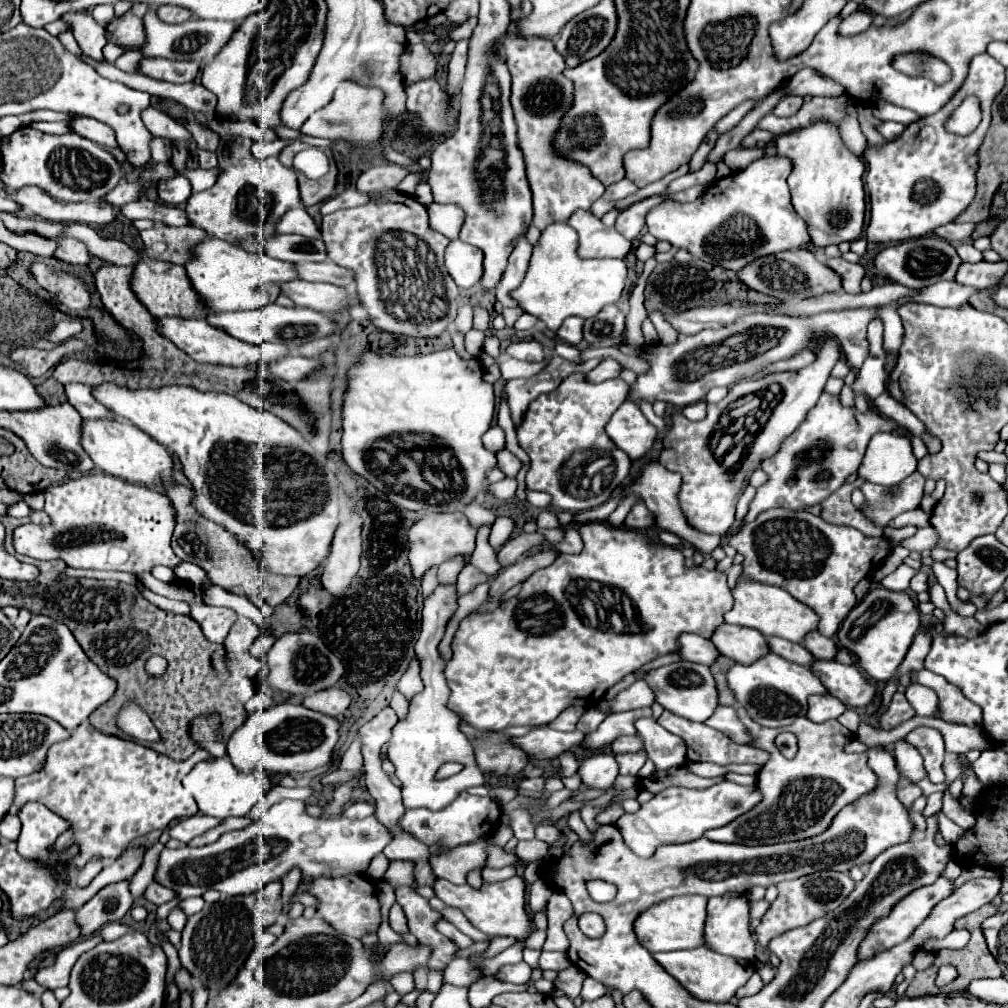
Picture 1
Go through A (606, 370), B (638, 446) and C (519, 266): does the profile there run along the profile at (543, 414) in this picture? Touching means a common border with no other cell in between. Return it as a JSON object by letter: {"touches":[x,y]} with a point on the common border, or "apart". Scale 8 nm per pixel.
{"A":{"touches":[598,382]},"B":{"touches":[612,439]},"C":"apart"}

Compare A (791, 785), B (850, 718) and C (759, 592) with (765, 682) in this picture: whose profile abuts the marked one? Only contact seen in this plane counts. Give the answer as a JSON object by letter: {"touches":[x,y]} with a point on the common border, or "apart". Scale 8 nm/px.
{"A":{"touches":[760,723]},"B":"apart","C":"apart"}

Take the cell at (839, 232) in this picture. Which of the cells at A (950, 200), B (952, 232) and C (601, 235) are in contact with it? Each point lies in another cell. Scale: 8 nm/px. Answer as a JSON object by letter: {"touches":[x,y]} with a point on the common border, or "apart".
{"A":{"touches":[864,180]},"B":"apart","C":"apart"}

